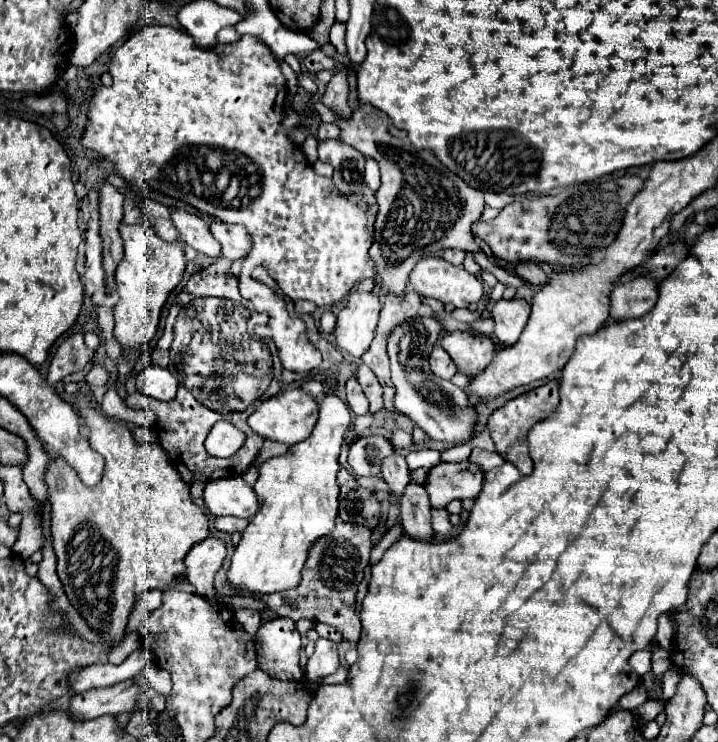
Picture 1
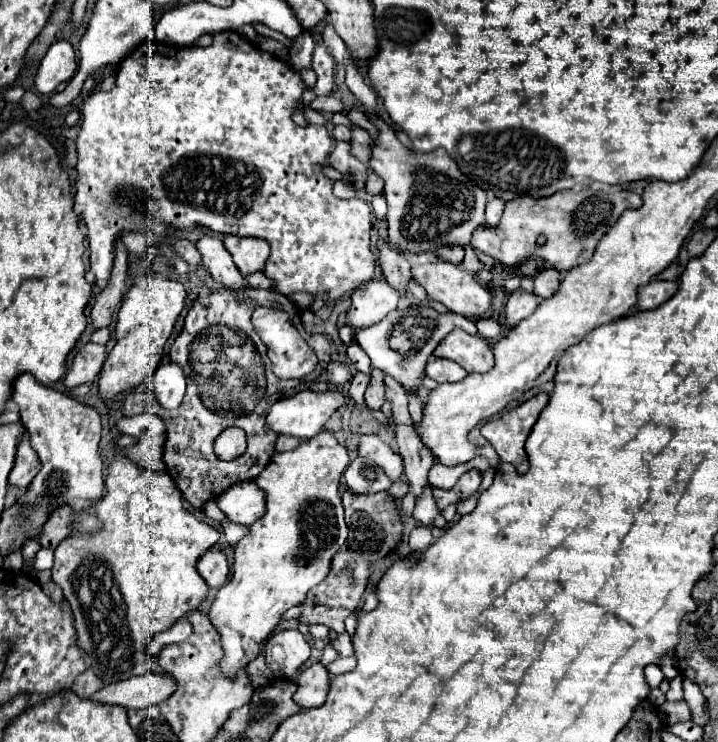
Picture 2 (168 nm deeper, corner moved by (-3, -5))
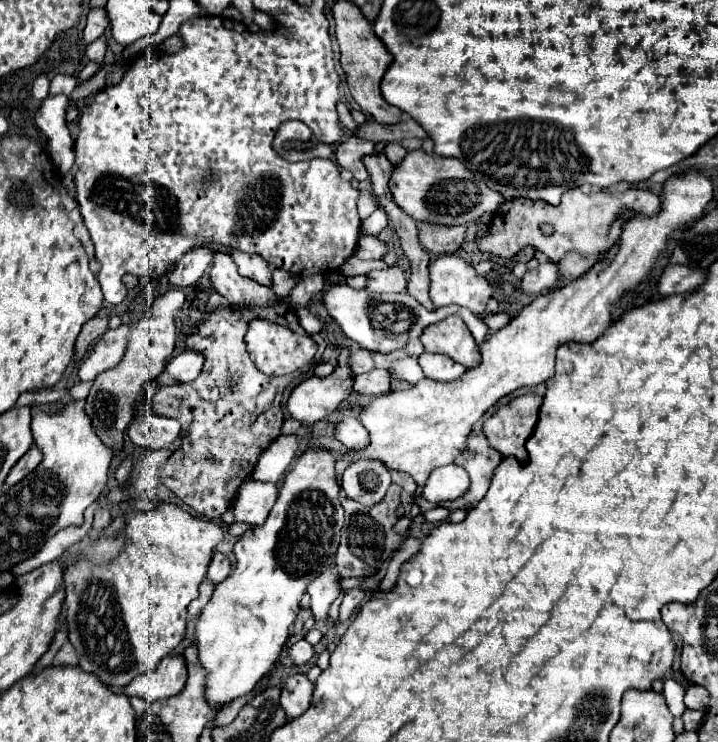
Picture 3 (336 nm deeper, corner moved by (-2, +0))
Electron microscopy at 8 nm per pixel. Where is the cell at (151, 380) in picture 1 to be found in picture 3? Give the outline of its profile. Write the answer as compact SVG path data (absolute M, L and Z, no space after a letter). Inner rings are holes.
M183 351L165 365L165 373L173 375L181 383L193 381L203 369L203 357L197 351Z

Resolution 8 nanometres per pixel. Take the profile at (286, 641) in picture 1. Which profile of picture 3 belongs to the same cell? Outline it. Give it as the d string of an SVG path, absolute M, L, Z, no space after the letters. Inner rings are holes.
M299 639L295 641L291 647L289 647L289 657L293 659L293 663L299 667L299 665L305 665L311 657L313 657L313 647L305 641L305 639Z

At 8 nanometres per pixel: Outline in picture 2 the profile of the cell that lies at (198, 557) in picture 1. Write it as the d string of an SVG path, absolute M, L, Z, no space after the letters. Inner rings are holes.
M214 546L210 552L206 552L198 560L198 572L202 574L202 578L206 580L210 588L220 588L228 580L228 574L230 574L226 554L218 546Z

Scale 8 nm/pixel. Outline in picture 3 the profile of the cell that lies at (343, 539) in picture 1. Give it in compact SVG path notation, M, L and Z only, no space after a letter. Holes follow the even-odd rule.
M353 587L353 589L345 591L343 601L341 601L341 607L339 607L339 617L341 617L341 621L347 621L347 619L355 613L355 609L361 605L363 597L365 597L365 593L363 593L359 587Z

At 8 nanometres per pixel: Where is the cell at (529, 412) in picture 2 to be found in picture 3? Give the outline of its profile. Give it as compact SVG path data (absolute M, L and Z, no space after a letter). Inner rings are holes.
M537 393L515 397L483 423L485 437L503 457L527 461L525 441L535 429L541 401L543 397Z

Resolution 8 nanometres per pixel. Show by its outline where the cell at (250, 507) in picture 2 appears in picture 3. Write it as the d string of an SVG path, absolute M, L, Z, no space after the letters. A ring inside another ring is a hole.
M247 479L237 493L233 515L237 521L249 523L249 525L261 525L265 523L271 507L277 499L277 485L263 483L255 479Z

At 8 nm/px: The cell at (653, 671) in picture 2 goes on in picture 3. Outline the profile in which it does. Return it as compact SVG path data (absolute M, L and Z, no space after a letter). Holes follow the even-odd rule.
M665 677L663 679L663 695L665 695L665 701L667 701L671 713L675 717L679 717L685 711L685 703L683 703L685 689L673 677Z

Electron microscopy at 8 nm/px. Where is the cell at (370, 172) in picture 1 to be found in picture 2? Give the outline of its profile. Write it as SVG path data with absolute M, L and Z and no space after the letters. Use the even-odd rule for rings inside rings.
M372 196L372 210L374 210L374 216L376 220L384 220L386 218L386 200L384 196Z

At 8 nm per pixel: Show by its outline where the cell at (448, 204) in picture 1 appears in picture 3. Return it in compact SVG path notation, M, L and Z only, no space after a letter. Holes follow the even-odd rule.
M423 149L409 151L403 161L393 167L389 189L393 193L393 201L417 223L435 223L447 227L467 225L485 211L495 213L503 203L503 197L489 189L485 181L469 171L463 163L453 157L427 155Z

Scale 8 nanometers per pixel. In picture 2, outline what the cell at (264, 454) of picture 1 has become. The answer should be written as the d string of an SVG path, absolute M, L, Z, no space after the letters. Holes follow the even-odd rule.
M280 434L280 436L278 436L278 440L276 440L276 452L294 450L298 444L300 444L300 440L298 440L298 438L294 438L294 436L286 436L286 434Z

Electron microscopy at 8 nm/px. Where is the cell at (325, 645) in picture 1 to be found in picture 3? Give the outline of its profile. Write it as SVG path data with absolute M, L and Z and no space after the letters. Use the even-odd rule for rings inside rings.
M293 673L281 687L281 707L287 713L287 719L303 715L311 707L313 683L305 673Z

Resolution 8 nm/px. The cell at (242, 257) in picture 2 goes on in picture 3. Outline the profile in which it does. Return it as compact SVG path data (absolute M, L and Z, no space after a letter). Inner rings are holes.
M233 249L231 257L233 257L233 261L239 267L239 273L243 277L249 277L261 285L271 285L271 271L269 271L265 259L261 259L261 255Z

